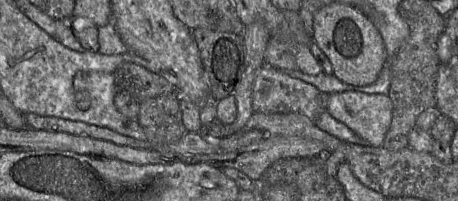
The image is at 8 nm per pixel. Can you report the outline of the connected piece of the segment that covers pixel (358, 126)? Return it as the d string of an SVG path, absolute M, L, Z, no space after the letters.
M359 91L326 96L325 109L372 147L383 145L393 116L393 104L388 95Z

